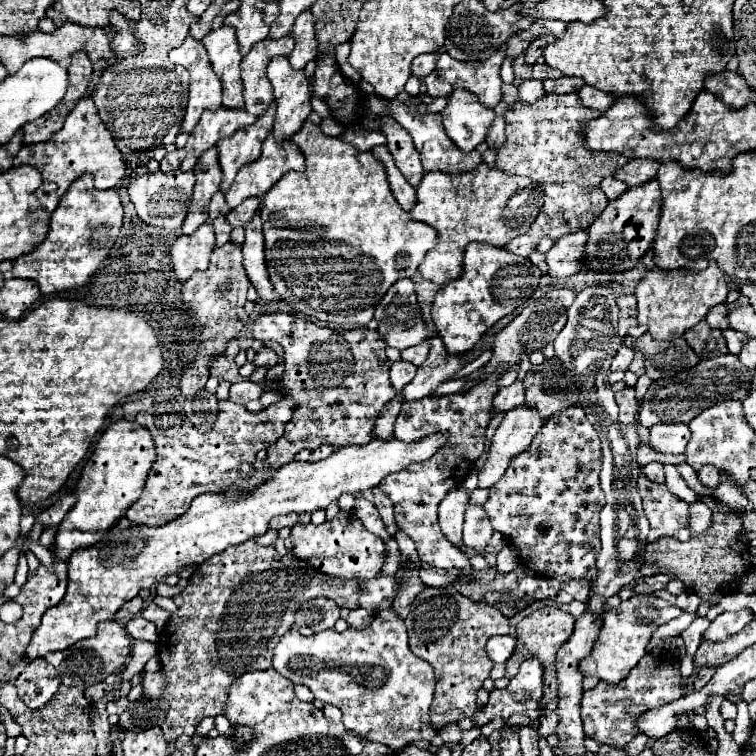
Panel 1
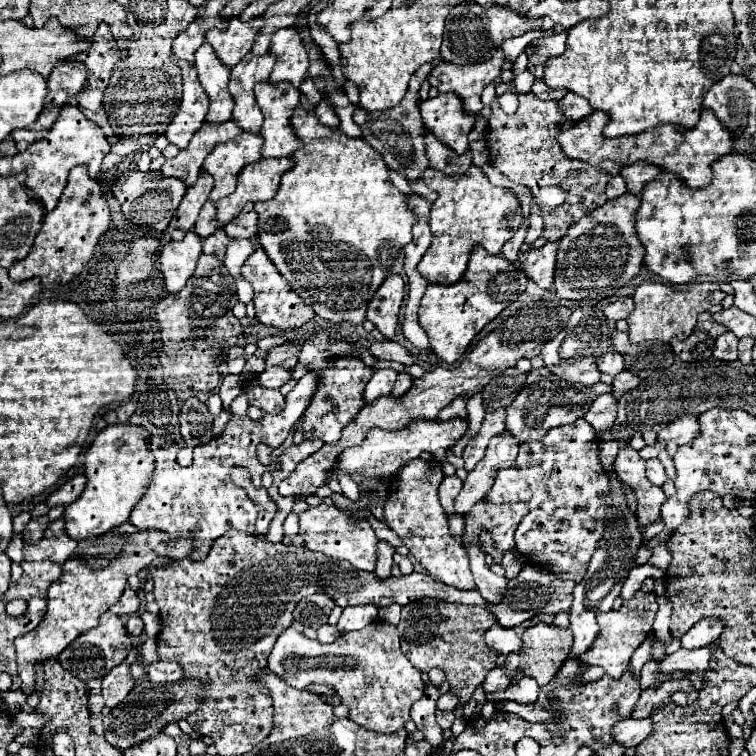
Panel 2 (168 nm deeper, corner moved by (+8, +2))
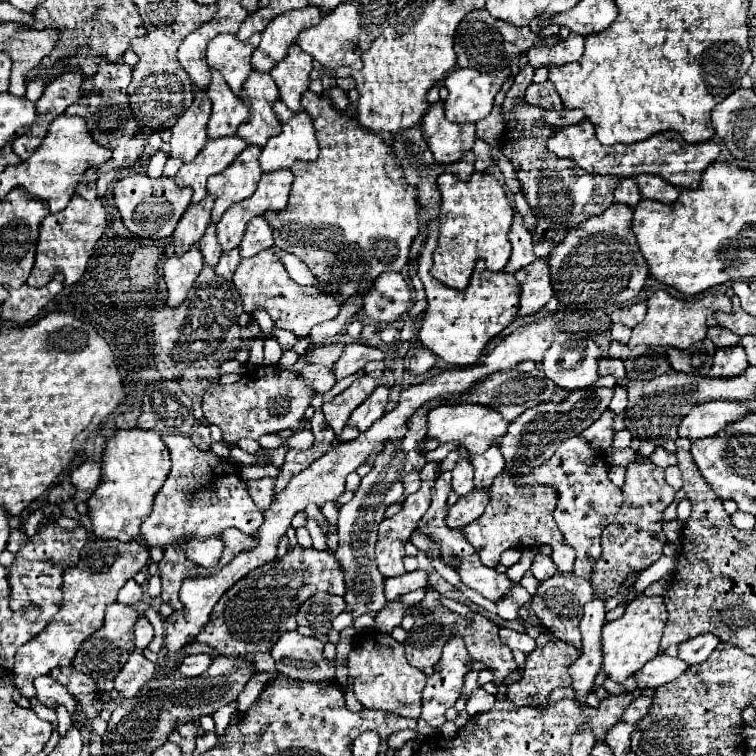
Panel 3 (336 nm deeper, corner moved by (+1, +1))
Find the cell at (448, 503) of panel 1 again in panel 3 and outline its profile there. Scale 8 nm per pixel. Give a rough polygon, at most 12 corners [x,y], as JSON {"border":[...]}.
{"border":[[465,458],[453,468],[453,492],[463,496],[473,486],[473,466]]}

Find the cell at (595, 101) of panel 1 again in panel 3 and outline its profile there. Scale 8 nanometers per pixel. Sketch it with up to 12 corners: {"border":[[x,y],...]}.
{"border":[[577,108],[549,110],[543,122],[557,128],[579,124],[585,114]]}

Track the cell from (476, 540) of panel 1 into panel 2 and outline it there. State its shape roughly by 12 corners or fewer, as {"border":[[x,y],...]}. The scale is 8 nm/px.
{"border":[[474,543],[464,545],[480,595],[500,603],[508,585],[484,563],[484,553]]}

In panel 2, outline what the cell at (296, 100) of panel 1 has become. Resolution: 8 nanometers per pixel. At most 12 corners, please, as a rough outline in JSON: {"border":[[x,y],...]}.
{"border":[[258,83],[262,157],[302,147],[290,117],[300,91]]}

